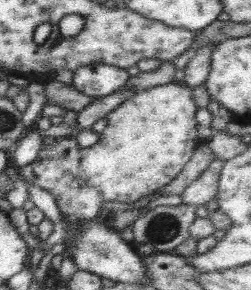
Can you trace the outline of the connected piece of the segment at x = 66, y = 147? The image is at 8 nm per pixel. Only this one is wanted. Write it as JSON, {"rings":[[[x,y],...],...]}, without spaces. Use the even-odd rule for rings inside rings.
{"rings":[[[173,81],[137,91],[107,114],[107,128],[99,134],[100,140],[91,148],[79,148],[74,138],[45,139],[44,143],[56,143],[48,151],[40,151],[34,162],[19,168],[19,174],[32,186],[37,186],[56,198],[57,207],[67,216],[69,224],[73,224],[75,232],[77,226],[99,219],[99,210],[104,202],[131,203],[148,197],[169,184],[184,170],[200,144],[195,114],[197,109],[193,88],[189,85]]]}

